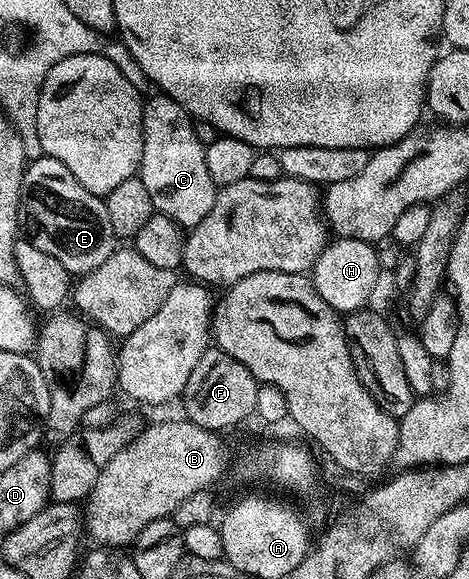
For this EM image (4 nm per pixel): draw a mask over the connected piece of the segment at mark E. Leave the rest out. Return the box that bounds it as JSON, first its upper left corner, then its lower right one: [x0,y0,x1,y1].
[17,154,115,274]

